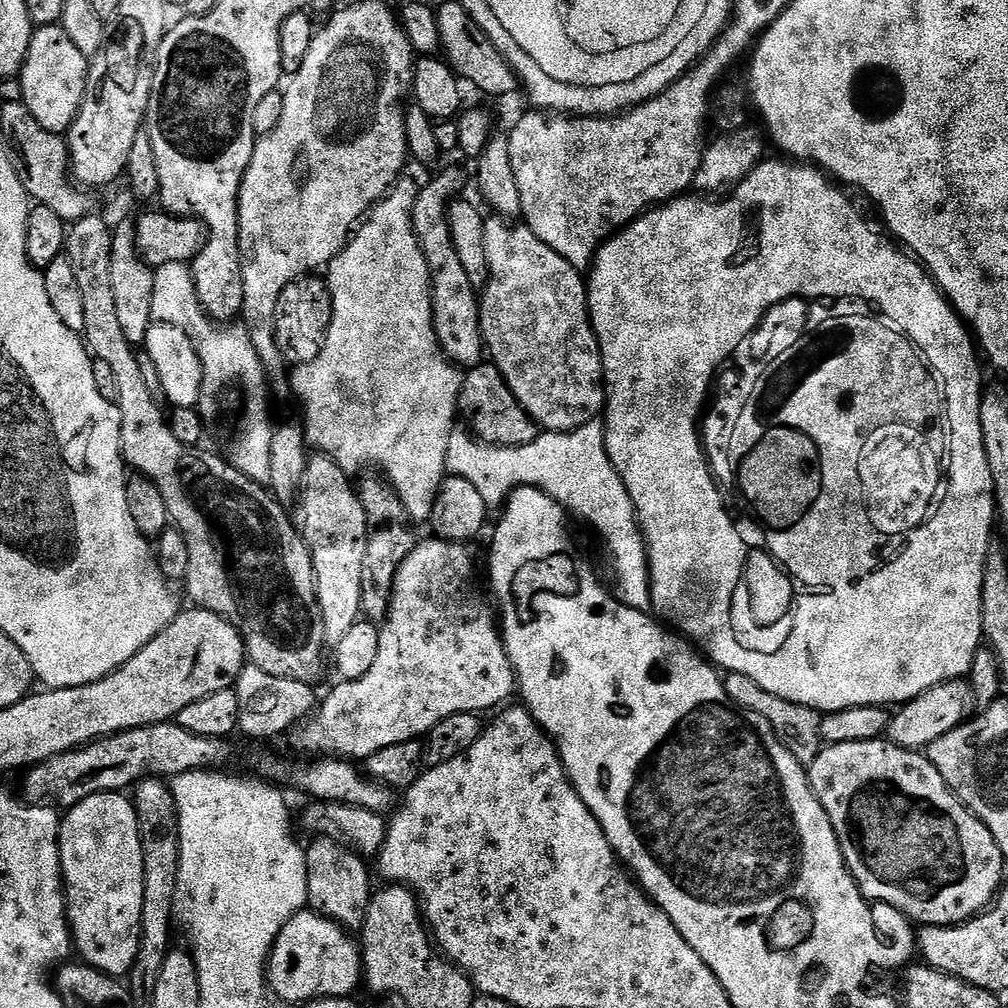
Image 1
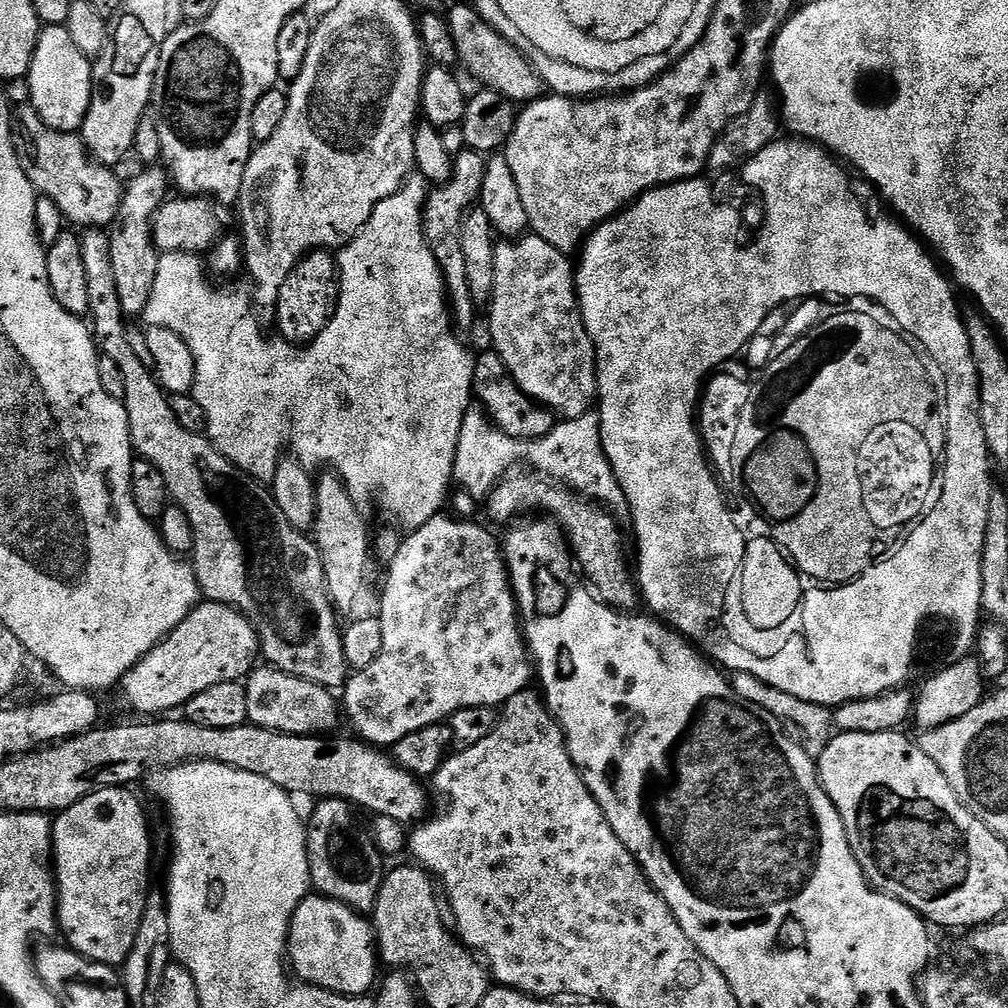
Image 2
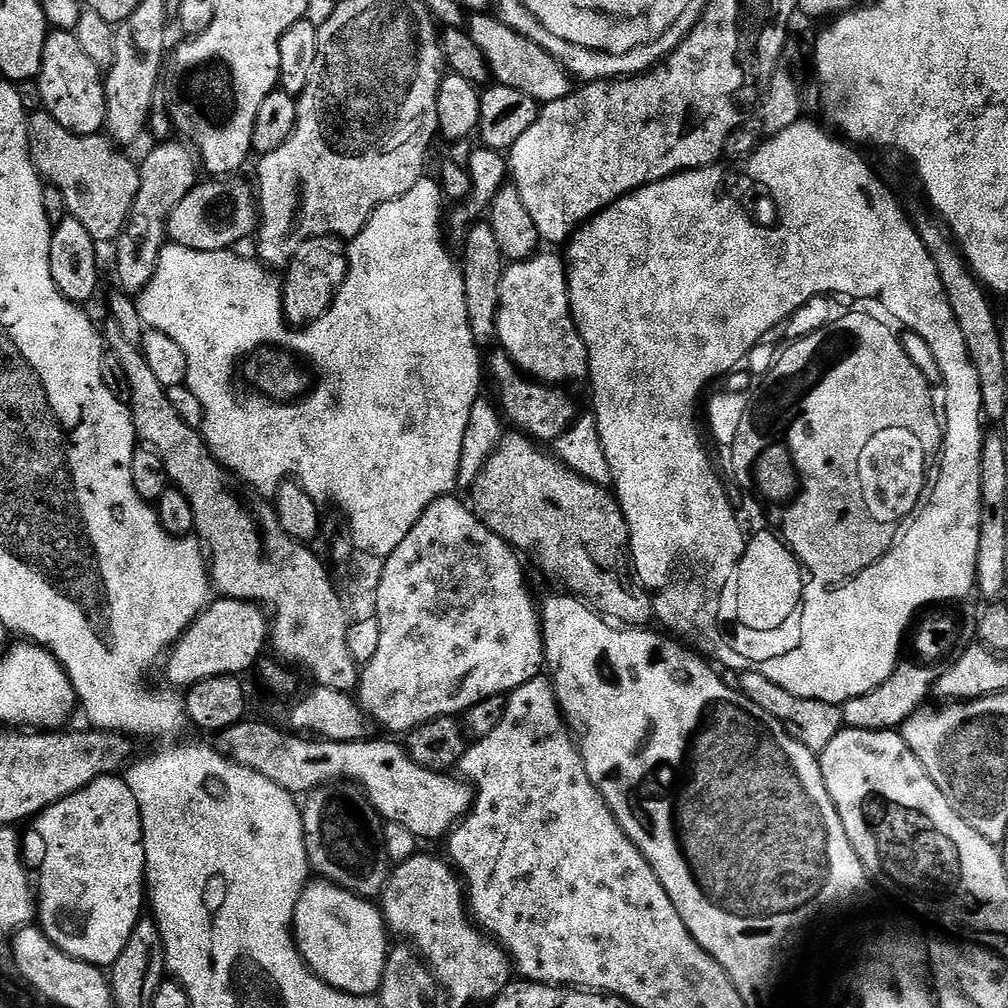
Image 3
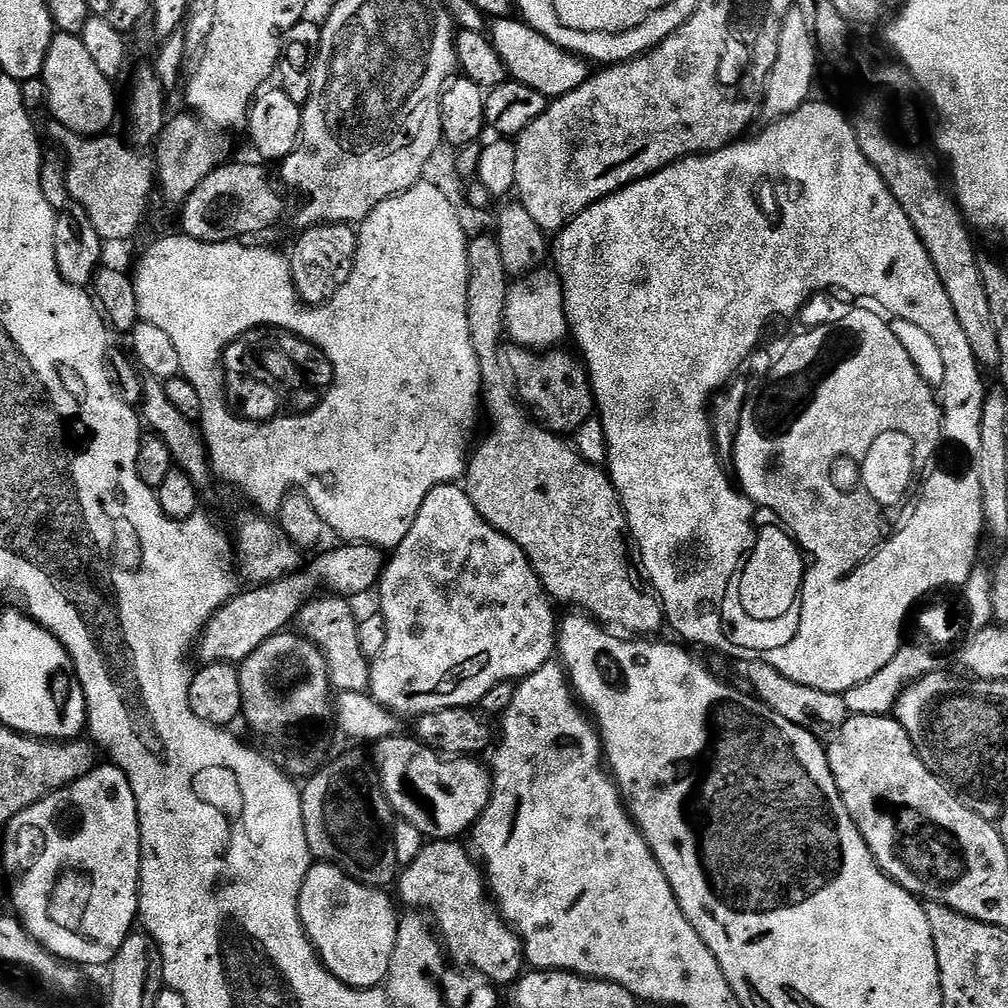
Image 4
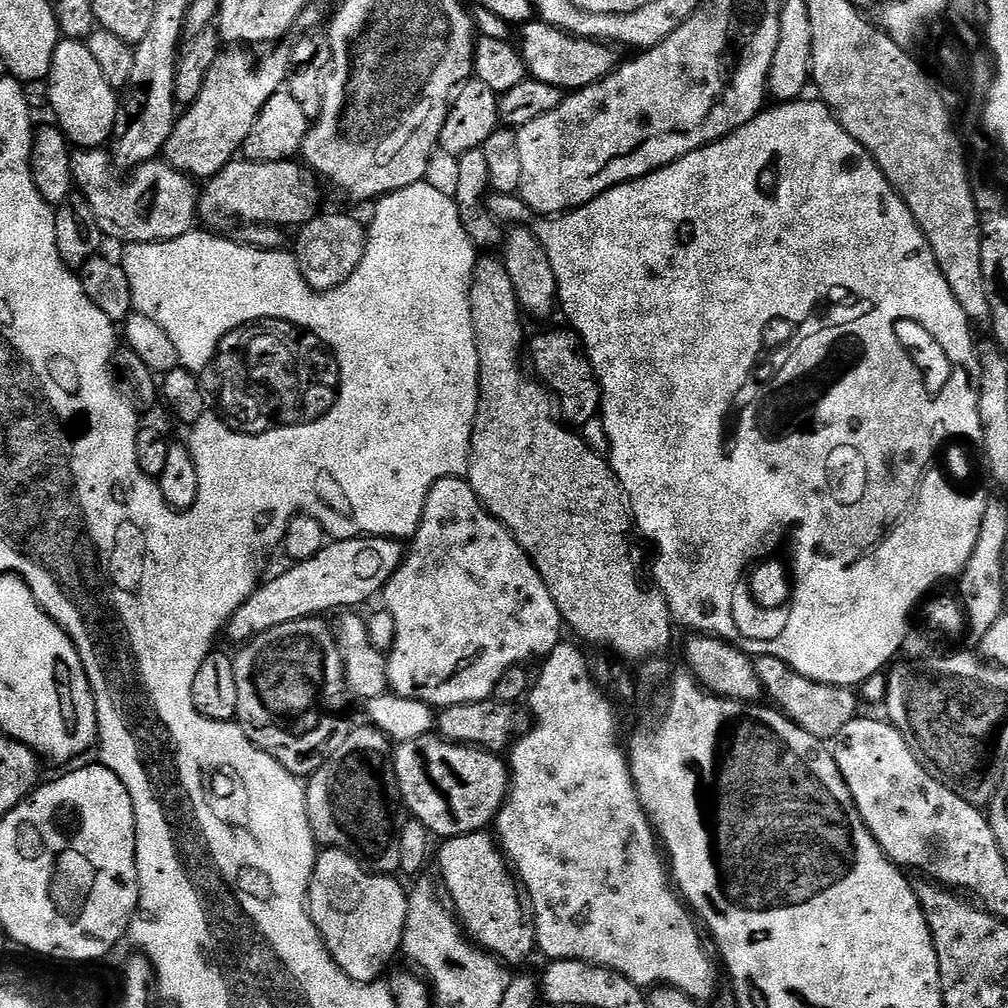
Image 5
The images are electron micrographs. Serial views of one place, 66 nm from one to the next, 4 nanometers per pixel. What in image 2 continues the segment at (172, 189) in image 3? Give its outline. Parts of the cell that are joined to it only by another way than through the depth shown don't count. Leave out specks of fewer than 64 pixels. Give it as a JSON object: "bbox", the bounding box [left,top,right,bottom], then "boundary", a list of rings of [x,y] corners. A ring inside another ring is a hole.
{"bbox":[110,166,170,317],"boundary":[[[148,166],[132,181],[127,181],[122,192],[116,221],[110,226],[110,262],[114,265],[114,279],[118,285],[118,302],[122,302],[125,317],[143,317],[146,302],[150,302],[150,290],[154,290],[154,278],[158,278],[158,262],[161,253],[156,251],[152,237],[152,219],[164,201],[169,199],[170,177],[163,167]]]}

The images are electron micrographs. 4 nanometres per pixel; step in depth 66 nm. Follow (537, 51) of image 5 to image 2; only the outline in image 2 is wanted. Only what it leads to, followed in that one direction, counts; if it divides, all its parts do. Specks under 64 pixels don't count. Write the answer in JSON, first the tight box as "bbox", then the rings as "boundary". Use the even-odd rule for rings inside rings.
{"bbox":[446,4,546,106],"boundary":[[[456,4],[449,12],[446,12],[448,22],[448,33],[454,38],[454,46],[460,55],[460,64],[465,67],[469,74],[476,80],[481,80],[485,89],[502,94],[506,100],[511,100],[517,105],[524,106],[529,102],[540,99],[545,95],[546,85],[543,75],[535,68],[530,61],[524,57],[525,53],[517,48],[515,44],[511,44],[504,37],[504,34],[492,27],[487,19],[483,20],[474,9],[468,4]]]}

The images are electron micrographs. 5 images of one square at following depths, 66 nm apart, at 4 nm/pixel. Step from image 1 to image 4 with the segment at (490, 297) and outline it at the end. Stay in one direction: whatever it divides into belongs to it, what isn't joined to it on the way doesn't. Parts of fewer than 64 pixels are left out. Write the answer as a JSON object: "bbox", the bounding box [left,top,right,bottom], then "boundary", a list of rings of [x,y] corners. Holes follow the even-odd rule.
{"bbox":[504,270,569,350],"boundary":[[[552,270],[533,272],[530,277],[520,278],[509,287],[504,311],[504,330],[511,343],[519,344],[529,350],[556,350],[565,339],[569,339],[568,315],[564,313],[564,287],[560,284],[559,275]]]}

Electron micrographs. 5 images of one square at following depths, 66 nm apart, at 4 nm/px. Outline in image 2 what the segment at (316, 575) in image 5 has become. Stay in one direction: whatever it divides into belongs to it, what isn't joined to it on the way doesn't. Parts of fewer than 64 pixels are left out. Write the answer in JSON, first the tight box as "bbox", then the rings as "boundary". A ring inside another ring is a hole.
{"bbox":[118,602,260,718],"boundary":[[[200,602],[165,640],[121,678],[118,693],[134,711],[144,715],[141,717],[160,718],[175,713],[175,708],[183,709],[194,694],[202,694],[210,686],[243,681],[257,667],[260,655],[260,640],[243,612],[225,604]]]}

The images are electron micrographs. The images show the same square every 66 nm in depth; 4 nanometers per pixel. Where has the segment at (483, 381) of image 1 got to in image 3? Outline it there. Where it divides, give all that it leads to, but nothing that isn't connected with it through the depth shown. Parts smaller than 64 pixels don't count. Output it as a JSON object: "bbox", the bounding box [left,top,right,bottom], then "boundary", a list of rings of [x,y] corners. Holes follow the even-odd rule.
{"bbox":[486,350,578,442],"boundary":[[[502,350],[487,353],[486,356],[486,372],[496,379],[496,384],[500,387],[499,407],[502,409],[503,415],[506,417],[509,425],[517,424],[519,431],[523,435],[537,441],[554,442],[558,438],[562,438],[562,434],[566,434],[566,430],[571,428],[578,419],[578,411],[576,412],[576,404],[572,401],[571,391],[565,390],[560,386],[550,384],[542,384],[539,380],[533,380],[524,375],[511,358]]]}

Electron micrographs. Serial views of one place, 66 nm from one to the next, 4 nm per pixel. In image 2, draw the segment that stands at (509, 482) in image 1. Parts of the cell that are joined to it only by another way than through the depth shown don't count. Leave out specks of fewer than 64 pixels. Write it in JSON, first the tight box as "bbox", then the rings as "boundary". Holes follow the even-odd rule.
{"bbox":[452,407,628,513],"boundary":[[[483,407],[469,408],[462,418],[462,434],[458,434],[458,450],[454,454],[452,479],[455,487],[470,493],[478,502],[483,501],[496,489],[496,483],[517,466],[527,466],[613,513],[628,512],[622,486],[602,446],[599,411],[587,412],[573,420],[561,419],[550,434],[537,440],[515,440],[493,424]]]}

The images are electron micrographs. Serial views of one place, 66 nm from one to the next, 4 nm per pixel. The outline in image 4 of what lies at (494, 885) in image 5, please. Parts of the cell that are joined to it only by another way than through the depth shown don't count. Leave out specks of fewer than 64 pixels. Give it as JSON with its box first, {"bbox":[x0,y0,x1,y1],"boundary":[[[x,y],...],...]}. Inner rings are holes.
{"bbox":[399,839,526,986],"boundary":[[[459,839],[425,843],[418,858],[414,858],[414,862],[399,873],[399,903],[427,913],[446,949],[447,959],[453,965],[464,970],[471,969],[493,985],[511,986],[526,968],[524,944],[490,899],[481,865],[474,859],[473,853],[460,843]]]}

